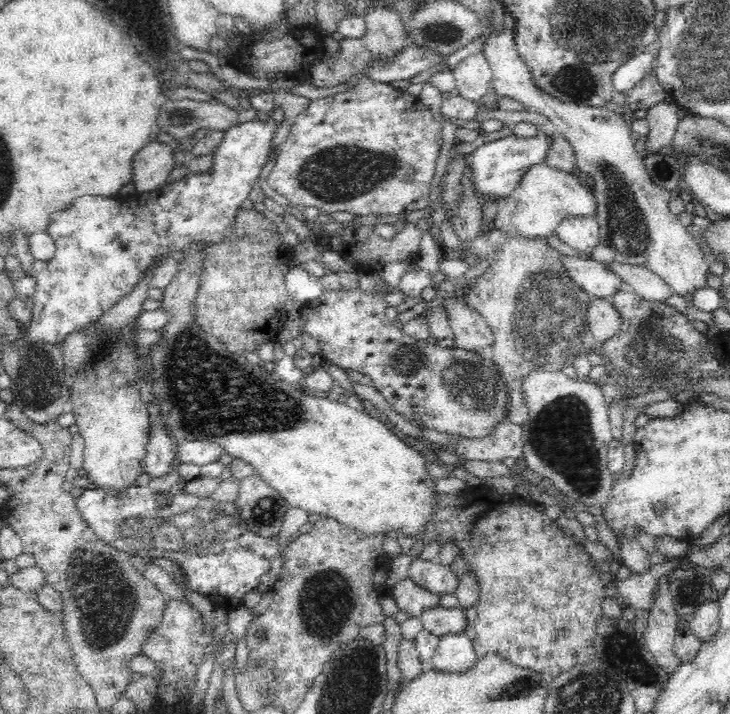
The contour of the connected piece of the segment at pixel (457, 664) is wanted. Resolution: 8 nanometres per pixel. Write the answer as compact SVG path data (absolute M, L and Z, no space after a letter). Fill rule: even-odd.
M446 634L440 637L430 663L438 672L464 673L477 664L478 659L471 634Z

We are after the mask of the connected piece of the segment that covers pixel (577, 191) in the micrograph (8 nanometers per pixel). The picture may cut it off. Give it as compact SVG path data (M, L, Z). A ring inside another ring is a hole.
M546 162L528 168L519 186L500 204L493 224L496 229L512 235L533 239L555 234L557 226L568 216L596 216L598 206L593 192L582 186L578 175L548 166Z

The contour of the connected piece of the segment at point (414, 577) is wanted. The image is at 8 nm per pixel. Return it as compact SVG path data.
M416 560L409 565L408 578L436 595L455 594L459 578L451 566Z

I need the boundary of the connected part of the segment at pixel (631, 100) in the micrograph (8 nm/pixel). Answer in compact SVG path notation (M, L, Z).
M652 68L650 72L645 75L643 80L640 80L626 94L625 105L628 106L630 110L640 110L640 109L650 109L652 106L664 102L666 91L658 81L658 76L656 70Z

